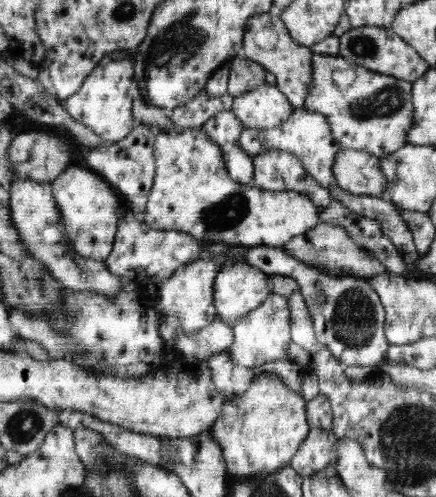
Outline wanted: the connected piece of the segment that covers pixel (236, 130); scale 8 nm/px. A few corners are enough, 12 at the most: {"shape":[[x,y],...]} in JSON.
{"shape":[[232,111],[203,124],[221,147],[236,143],[244,128]]}

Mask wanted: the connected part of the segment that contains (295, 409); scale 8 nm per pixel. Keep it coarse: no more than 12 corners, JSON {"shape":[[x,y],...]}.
{"shape":[[275,372],[225,402],[210,433],[227,474],[288,467],[311,429]]}

